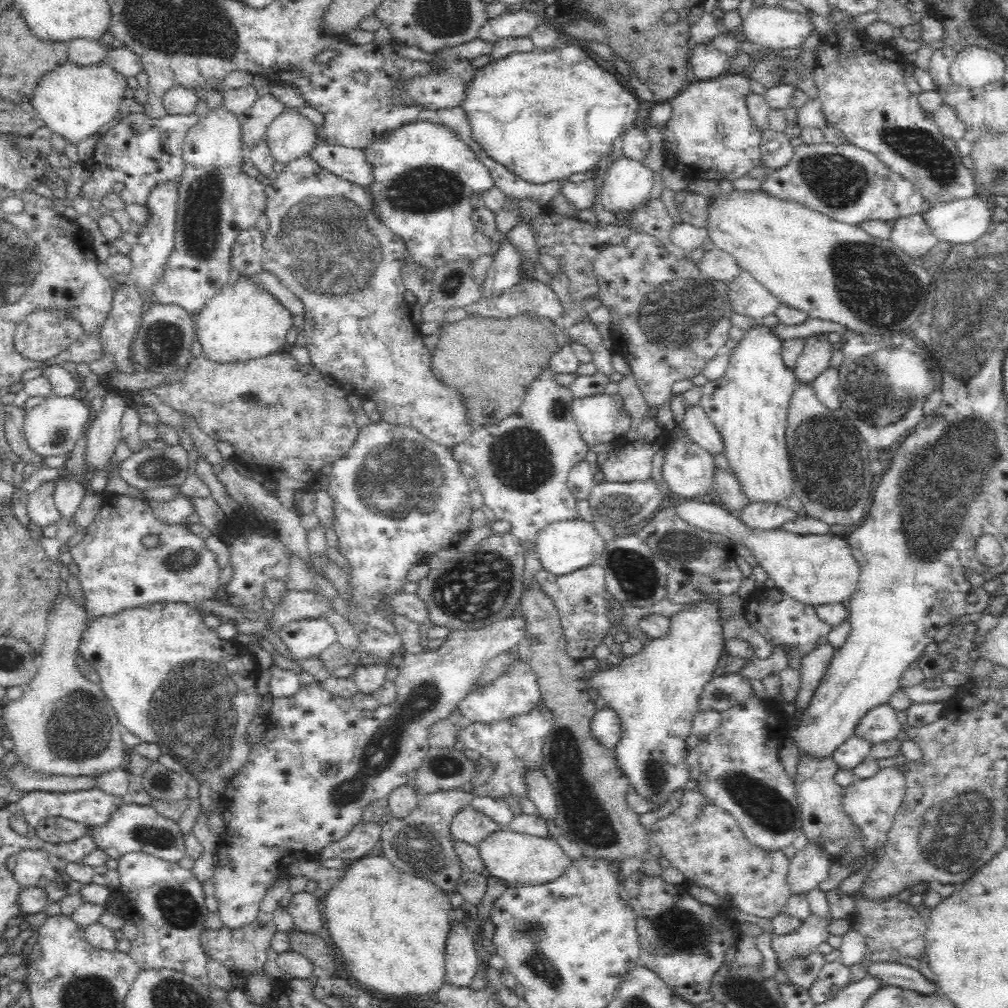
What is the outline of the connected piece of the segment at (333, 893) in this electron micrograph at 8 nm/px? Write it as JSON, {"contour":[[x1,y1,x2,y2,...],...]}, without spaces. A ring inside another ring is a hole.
{"contour":[[383,855,347,862,344,875,326,894,325,918,332,944,340,950,342,967,360,985,384,994,424,995,436,992,445,974,446,942,453,929,452,904,445,890,422,875,410,875]]}

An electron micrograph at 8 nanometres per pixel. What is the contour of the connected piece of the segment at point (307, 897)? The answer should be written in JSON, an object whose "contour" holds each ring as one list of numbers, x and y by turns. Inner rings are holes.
{"contour":[[305,890,289,897,289,905,286,909,293,918,295,930,310,936,320,936,322,914,318,903,319,899]]}

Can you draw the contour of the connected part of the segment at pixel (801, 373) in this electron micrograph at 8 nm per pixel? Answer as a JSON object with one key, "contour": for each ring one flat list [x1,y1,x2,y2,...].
{"contour":[[824,334,805,337,804,350,794,366,794,374,799,384,812,385,816,376,829,368,833,347]]}

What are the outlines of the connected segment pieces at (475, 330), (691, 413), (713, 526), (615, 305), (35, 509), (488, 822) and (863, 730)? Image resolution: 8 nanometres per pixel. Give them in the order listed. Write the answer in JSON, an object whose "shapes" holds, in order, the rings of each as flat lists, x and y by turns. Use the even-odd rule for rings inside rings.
{"shapes":[[[528,313,508,318,467,314,462,320,445,322,438,333,432,353,434,375,460,387,478,426,493,425,514,414,534,380,550,369,554,354,570,341,558,322]],[[698,403,686,408,683,424,692,441,712,454,725,456,726,445,724,445,720,432,710,422]],[[687,499,675,507,675,514,691,525,697,526,710,533,724,534,726,538,737,544,744,544,751,549,752,555,758,559,759,565,768,573,775,587,793,600,802,602,809,606,820,606,822,604,847,603,857,590,860,568,858,562,852,555,851,548,846,541,845,534,798,534,782,529,756,530,750,528,746,523,740,521,738,515,728,512,724,507,715,505,706,499]],[[633,231,622,242,603,248,594,257,593,273,599,284,598,299,611,314,612,349,626,358,651,407,658,408,668,401,676,382,703,374,706,364,719,349,731,346,729,330,733,310,726,283,702,274,689,257,678,258,666,251,664,243,653,234]],[[55,481,42,482,27,500,27,514,30,522,40,528,48,528,63,518,53,501,54,483]],[[471,806,464,807,454,815,450,830,453,839,470,846,478,846,490,834,502,830,503,826,494,821,493,818,474,810]],[[887,703,866,712,862,720,858,722,854,735,862,735,872,744,878,744,896,739,900,730,901,723,896,717,896,710]]]}

